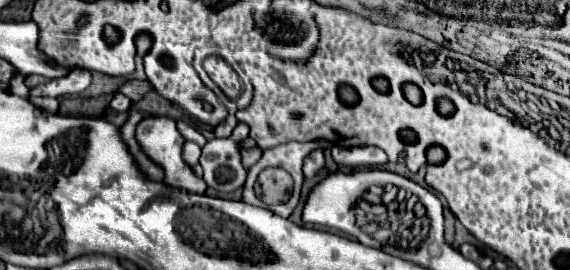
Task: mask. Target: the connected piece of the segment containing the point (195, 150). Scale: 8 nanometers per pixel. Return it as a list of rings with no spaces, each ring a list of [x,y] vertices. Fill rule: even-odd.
[[[186,142],[186,144],[184,144],[184,160],[188,160],[188,164],[192,166],[192,170],[194,170],[198,176],[202,176],[202,168],[200,168],[200,164],[198,164],[200,152],[202,152],[202,148],[200,148],[196,142]]]

